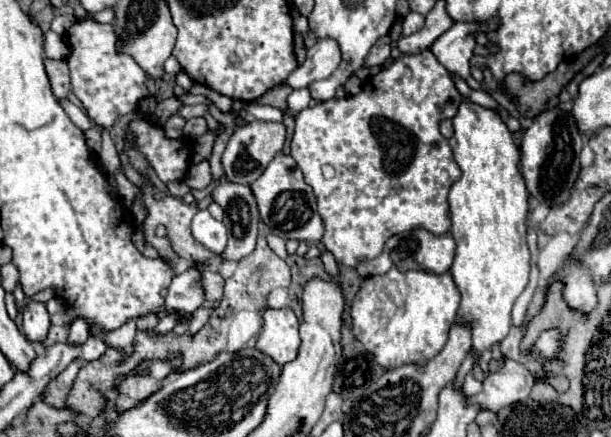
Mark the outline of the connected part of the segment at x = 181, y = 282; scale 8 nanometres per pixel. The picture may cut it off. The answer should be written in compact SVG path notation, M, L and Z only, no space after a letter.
M191 265L183 273L173 277L165 305L167 309L179 309L183 313L193 313L205 305L201 269L197 265Z

